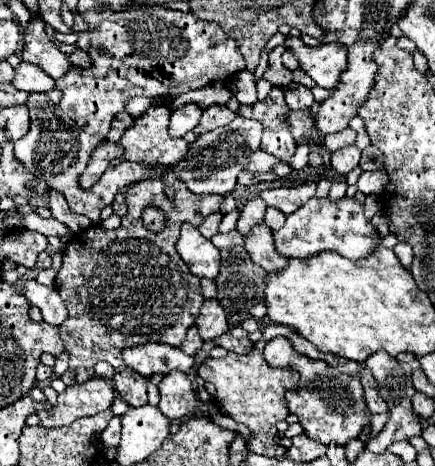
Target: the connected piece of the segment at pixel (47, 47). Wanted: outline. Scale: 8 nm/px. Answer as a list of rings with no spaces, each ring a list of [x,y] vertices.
[[[32,19],[28,29],[24,31],[22,59],[32,65],[38,65],[52,79],[64,77],[64,73],[72,67],[70,55],[48,41],[44,33],[44,21],[40,19]]]

